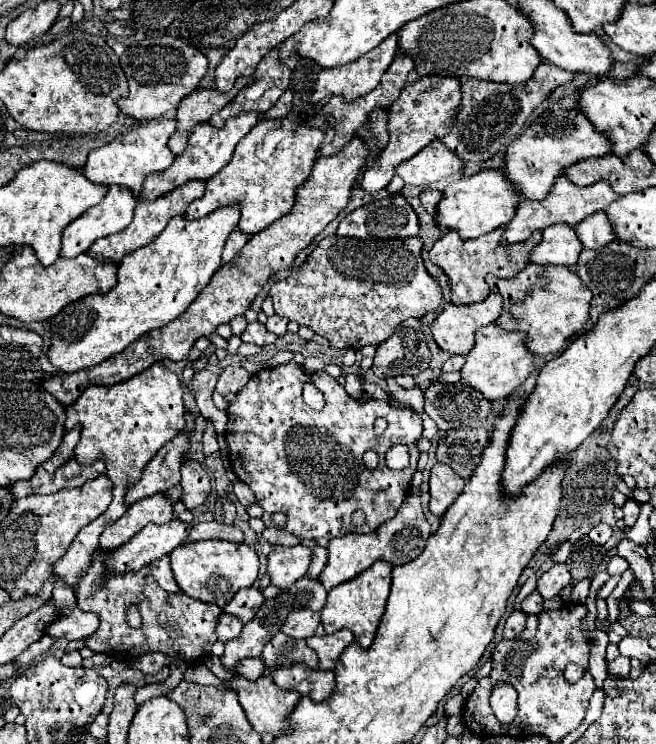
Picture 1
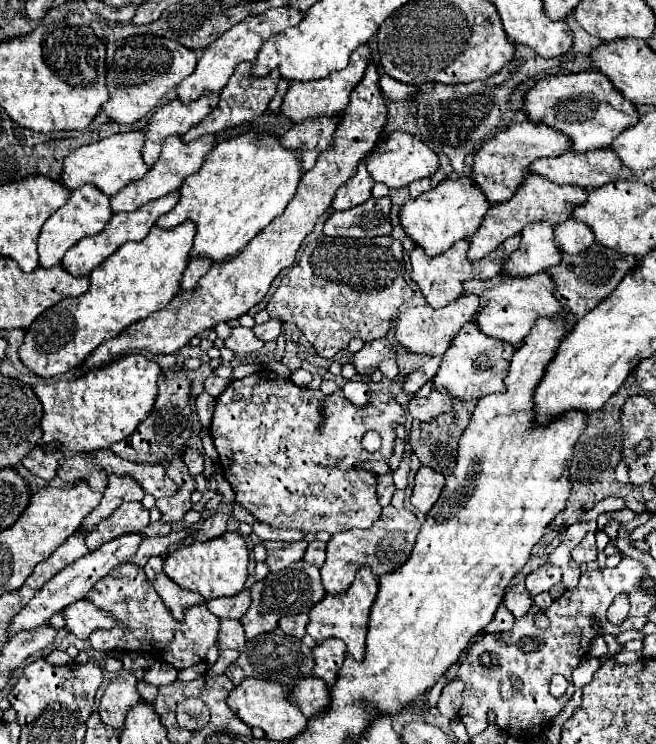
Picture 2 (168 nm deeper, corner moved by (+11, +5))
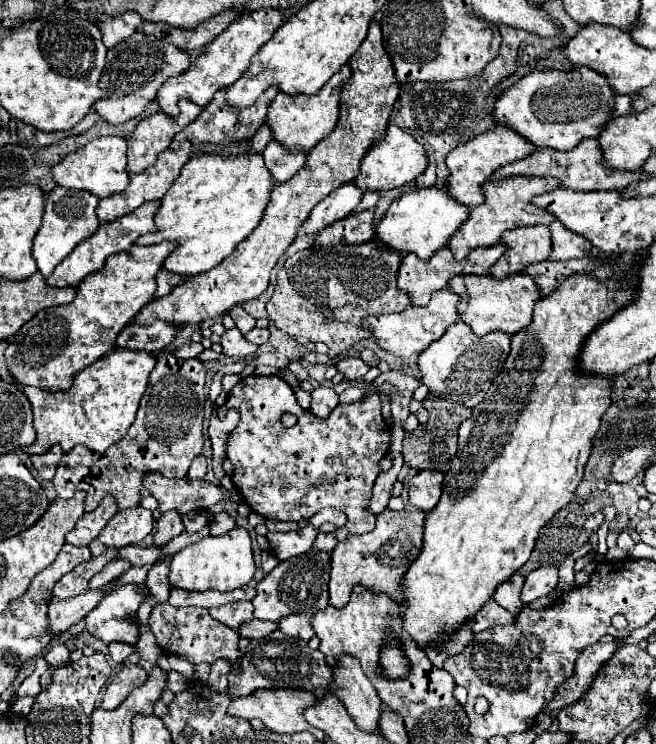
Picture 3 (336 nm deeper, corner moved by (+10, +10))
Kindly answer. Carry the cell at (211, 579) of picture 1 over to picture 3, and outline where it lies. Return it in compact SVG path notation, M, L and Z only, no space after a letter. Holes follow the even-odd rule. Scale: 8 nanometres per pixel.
M236 526L224 536L206 536L196 544L186 546L178 554L174 554L170 564L170 584L184 590L218 590L232 592L236 588L246 586L254 576L254 558L252 558L252 542L244 528Z

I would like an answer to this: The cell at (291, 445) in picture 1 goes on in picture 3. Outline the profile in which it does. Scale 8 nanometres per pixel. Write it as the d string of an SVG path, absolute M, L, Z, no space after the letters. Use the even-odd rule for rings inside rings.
M248 376L242 378L230 392L222 406L218 406L218 418L226 416L228 408L240 410L238 426L228 434L226 458L234 464L232 482L244 502L260 516L280 522L308 520L322 508L336 508L346 514L346 530L350 534L366 534L376 524L376 514L370 512L370 496L374 480L380 472L378 462L386 456L390 446L390 428L380 412L380 394L372 392L368 398L354 404L338 404L326 420L316 418L310 410L304 410L296 402L294 390L282 376ZM280 414L296 414L298 422L292 428L280 424Z

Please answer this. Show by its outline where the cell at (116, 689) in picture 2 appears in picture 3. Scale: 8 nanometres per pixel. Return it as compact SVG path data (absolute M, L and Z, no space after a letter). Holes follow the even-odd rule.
M124 662L122 670L110 680L104 698L102 698L102 708L110 710L110 708L118 708L118 704L122 704L122 700L126 700L126 694L130 694L134 688L142 686L142 682L146 682L148 672L132 662Z

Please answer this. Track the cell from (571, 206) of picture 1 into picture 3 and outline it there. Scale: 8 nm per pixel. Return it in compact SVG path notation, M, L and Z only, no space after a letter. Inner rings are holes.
M510 176L502 180L488 180L482 190L486 194L486 202L478 208L470 210L470 218L462 224L462 228L454 234L454 238L448 242L448 248L452 250L456 260L464 260L474 248L488 248L494 244L500 244L502 234L516 228L516 226L530 226L530 224L552 224L554 214L546 212L546 208L534 206L532 198L556 190L560 184L554 178L536 178L536 176Z

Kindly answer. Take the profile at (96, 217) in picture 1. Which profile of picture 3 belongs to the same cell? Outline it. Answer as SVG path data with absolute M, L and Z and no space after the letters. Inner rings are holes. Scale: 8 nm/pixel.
M56 186L48 198L46 198L46 212L44 212L44 222L34 238L34 248L32 248L32 256L38 264L38 270L44 276L50 276L52 270L88 236L92 236L98 226L100 220L96 216L96 208L98 208L98 196L90 194L90 192L82 192L82 190L72 190L72 188L62 188Z

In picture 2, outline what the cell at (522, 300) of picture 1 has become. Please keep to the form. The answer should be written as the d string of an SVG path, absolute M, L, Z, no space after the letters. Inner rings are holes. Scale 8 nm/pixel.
M535 273L529 277L493 277L493 279L473 279L465 281L465 293L473 293L479 297L479 311L475 317L475 325L481 333L507 341L511 345L521 345L521 341L529 335L535 319L539 317L557 317L565 315L561 303L553 297L553 281L547 273Z

